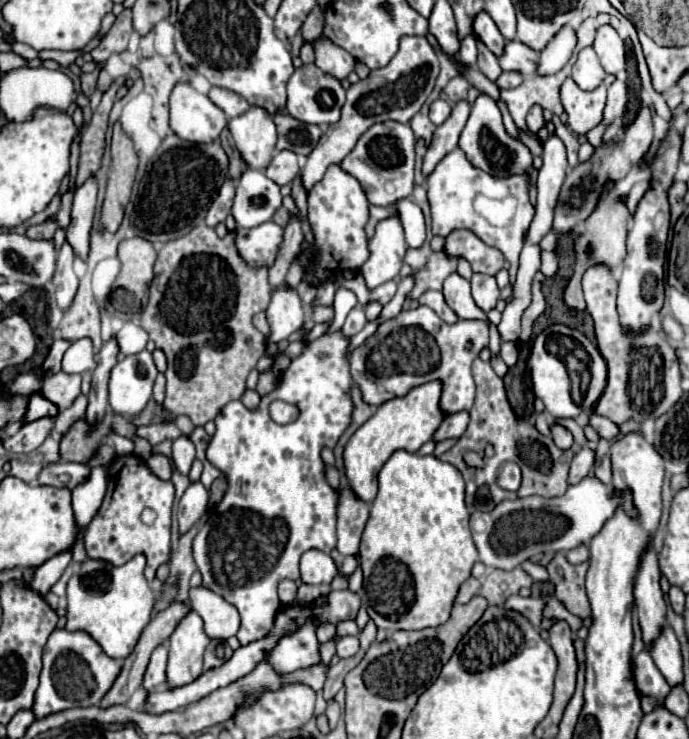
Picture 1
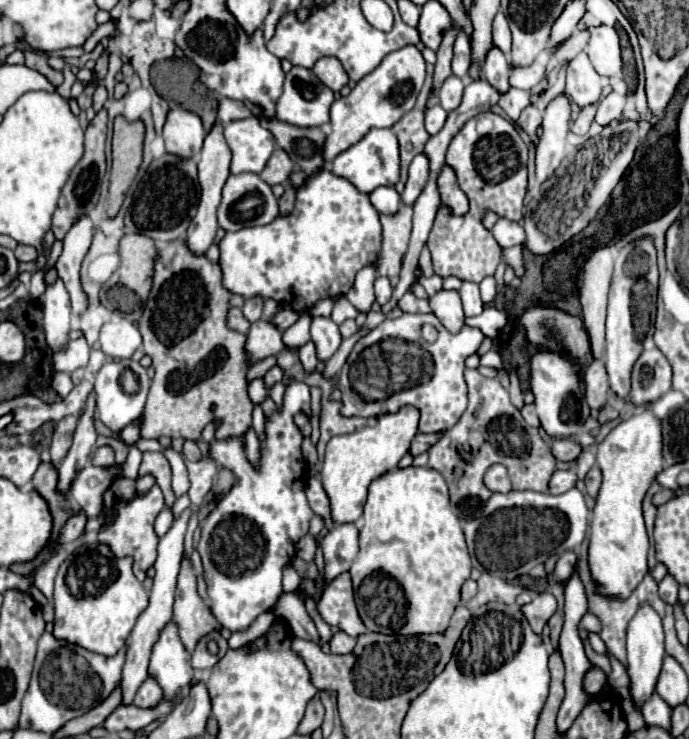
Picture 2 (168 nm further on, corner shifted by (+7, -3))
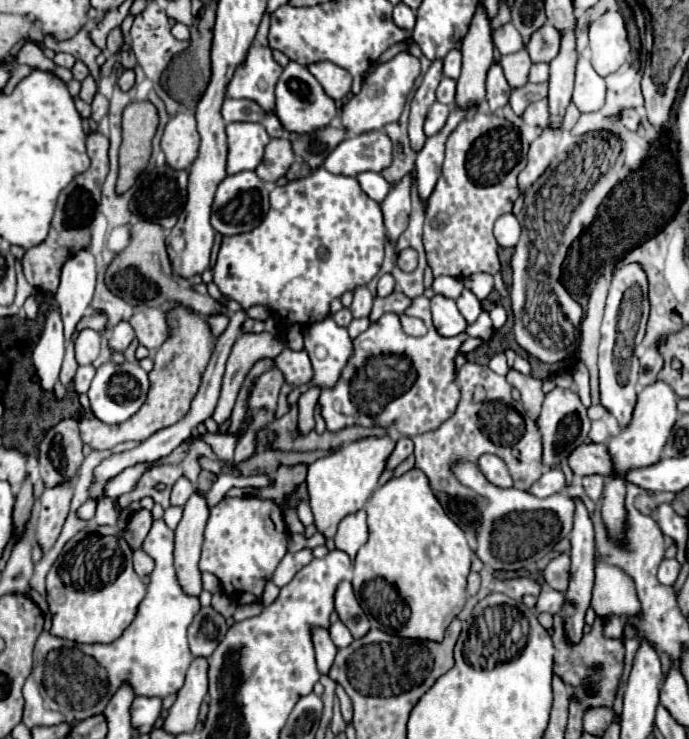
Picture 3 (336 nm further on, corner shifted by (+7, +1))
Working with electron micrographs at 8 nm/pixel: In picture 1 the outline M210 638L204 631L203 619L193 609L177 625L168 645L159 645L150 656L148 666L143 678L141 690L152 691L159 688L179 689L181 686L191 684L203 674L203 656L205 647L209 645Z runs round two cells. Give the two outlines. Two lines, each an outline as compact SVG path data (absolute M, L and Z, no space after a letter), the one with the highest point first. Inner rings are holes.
M191 609L168 640L165 688L179 689L203 674L204 650L209 642L203 619Z
M168 645L157 646L150 656L141 690L150 692L165 687L167 661Z

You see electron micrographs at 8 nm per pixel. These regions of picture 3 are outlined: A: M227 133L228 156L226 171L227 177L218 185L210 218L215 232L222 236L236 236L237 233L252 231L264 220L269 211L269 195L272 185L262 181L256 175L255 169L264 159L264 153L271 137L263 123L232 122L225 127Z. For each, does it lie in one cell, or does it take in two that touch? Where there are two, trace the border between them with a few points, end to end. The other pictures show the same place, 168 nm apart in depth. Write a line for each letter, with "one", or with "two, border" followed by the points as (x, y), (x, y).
A: two, border (254, 170), (240, 170), (234, 174), (227, 175)

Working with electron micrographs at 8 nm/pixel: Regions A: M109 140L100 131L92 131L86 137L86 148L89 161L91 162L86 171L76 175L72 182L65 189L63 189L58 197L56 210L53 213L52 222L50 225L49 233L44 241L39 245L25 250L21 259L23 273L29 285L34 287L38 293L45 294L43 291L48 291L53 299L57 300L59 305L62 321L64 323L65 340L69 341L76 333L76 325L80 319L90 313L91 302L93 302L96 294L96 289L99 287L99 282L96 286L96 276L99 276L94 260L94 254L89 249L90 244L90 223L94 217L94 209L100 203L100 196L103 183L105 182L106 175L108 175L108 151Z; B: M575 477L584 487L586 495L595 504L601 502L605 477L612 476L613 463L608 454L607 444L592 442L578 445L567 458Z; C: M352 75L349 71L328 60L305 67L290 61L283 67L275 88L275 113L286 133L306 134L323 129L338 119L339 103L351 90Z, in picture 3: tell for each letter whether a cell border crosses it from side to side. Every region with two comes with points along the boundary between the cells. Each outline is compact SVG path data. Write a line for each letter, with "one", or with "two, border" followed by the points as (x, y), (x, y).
A: two, border (88, 248), (78, 248), (65, 260), (61, 267), (57, 289), (53, 296)
B: two, border (604, 478), (600, 474), (595, 473), (587, 474), (579, 479)
C: two, border (308, 67), (308, 71), (319, 82), (323, 90), (338, 101)

